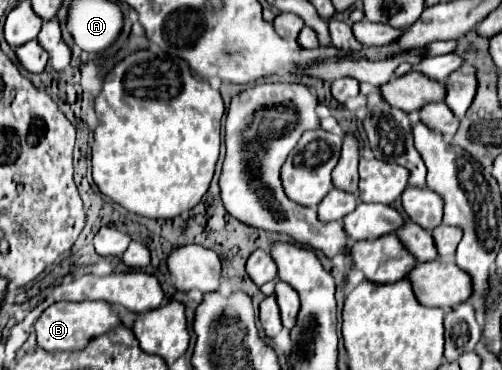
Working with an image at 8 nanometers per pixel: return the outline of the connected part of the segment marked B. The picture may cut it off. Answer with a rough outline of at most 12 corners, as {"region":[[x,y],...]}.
{"region":[[104,301],[50,305],[34,323],[46,351],[78,351],[120,323]]}

